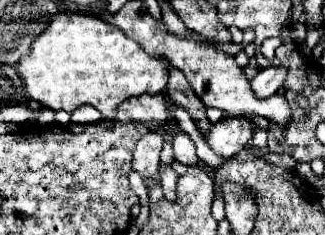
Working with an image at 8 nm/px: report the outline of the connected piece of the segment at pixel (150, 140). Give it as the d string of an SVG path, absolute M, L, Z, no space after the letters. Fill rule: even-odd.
M150 130L144 134L134 150L132 168L140 172L144 180L154 178L158 180L158 166L160 166L160 150L164 144L164 134L160 130Z

